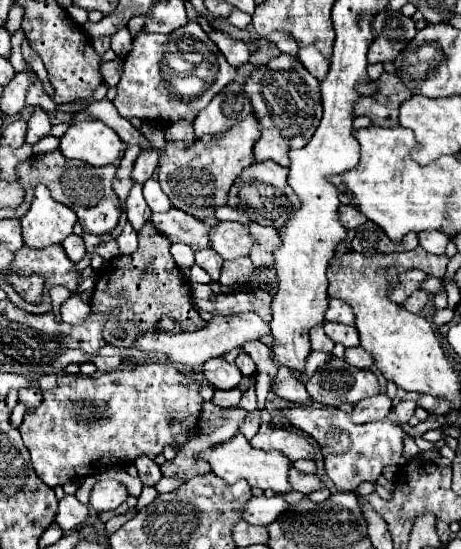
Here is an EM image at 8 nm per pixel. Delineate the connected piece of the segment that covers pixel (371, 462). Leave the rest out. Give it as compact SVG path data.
M311 401L309 405L293 403L291 407L281 409L279 415L293 427L309 433L319 443L325 457L327 477L337 485L337 489L357 491L357 485L363 481L375 483L387 465L397 465L403 453L403 439L409 437L401 425L389 419L357 425L353 423L351 413L345 413L337 407L321 405L317 401Z

